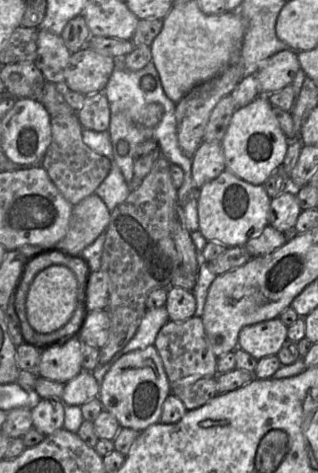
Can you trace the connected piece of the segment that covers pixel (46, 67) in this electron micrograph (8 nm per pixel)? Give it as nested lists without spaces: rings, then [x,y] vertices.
[[[38,29],[37,52],[33,63],[42,72],[46,81],[63,86],[64,70],[71,54],[61,35]]]

